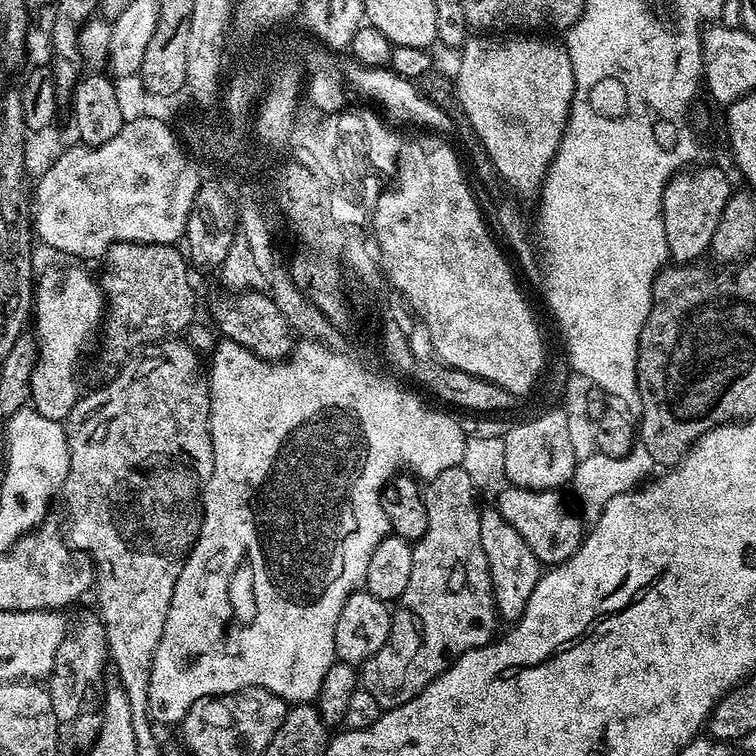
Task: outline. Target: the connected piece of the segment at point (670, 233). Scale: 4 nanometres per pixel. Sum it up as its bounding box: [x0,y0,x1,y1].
[662,168,734,265]

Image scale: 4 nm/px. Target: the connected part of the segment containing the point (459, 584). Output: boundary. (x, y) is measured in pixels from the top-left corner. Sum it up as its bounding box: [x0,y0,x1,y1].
[358,466,497,710]

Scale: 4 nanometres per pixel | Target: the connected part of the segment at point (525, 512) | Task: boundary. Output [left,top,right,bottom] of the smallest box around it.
[494,486,586,566]

